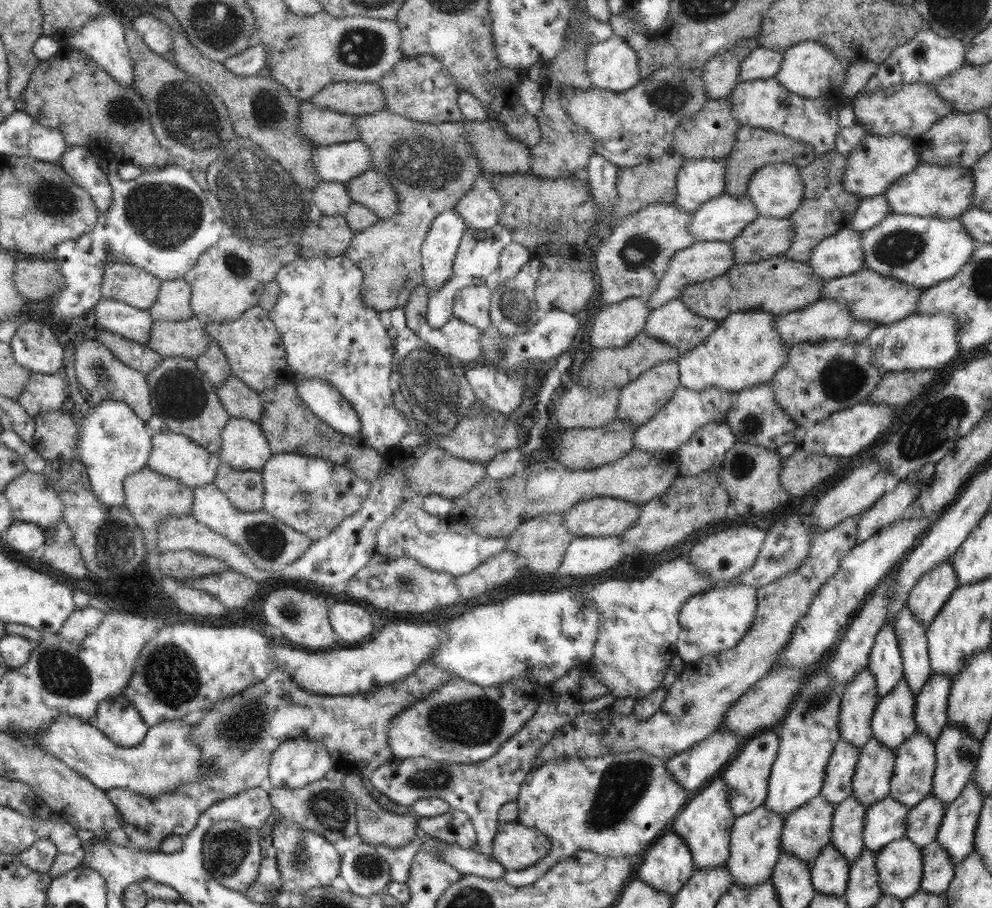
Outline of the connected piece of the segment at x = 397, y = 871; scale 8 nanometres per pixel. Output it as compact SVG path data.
M421 834L404 848L391 849L384 845L376 845L376 852L390 865L392 881L405 883L410 876L412 861L418 849L423 845Z

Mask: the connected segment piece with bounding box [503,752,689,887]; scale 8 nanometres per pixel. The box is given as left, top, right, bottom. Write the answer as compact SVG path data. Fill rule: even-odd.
M632 752L612 753L611 755L588 757L586 759L567 757L566 760L552 759L536 770L532 769L520 787L517 821L528 828L543 832L552 843L547 855L531 867L522 870L506 870L503 879L512 886L528 886L536 882L550 870L560 859L566 859L578 851L595 852L597 855L632 857L638 861L636 854L648 850L650 846L668 831L668 824L685 807L689 801L688 792L677 783L668 772L669 758L632 758Z

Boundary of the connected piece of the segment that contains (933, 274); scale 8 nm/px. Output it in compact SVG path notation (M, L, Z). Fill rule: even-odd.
M889 213L879 224L861 233L862 256L865 267L879 275L925 289L962 270L974 253L972 239L958 219Z

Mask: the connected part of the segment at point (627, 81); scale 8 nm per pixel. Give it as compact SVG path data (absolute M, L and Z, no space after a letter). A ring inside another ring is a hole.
M612 33L608 42L590 45L587 49L586 72L593 86L620 92L632 88L640 76L637 52L624 37Z

